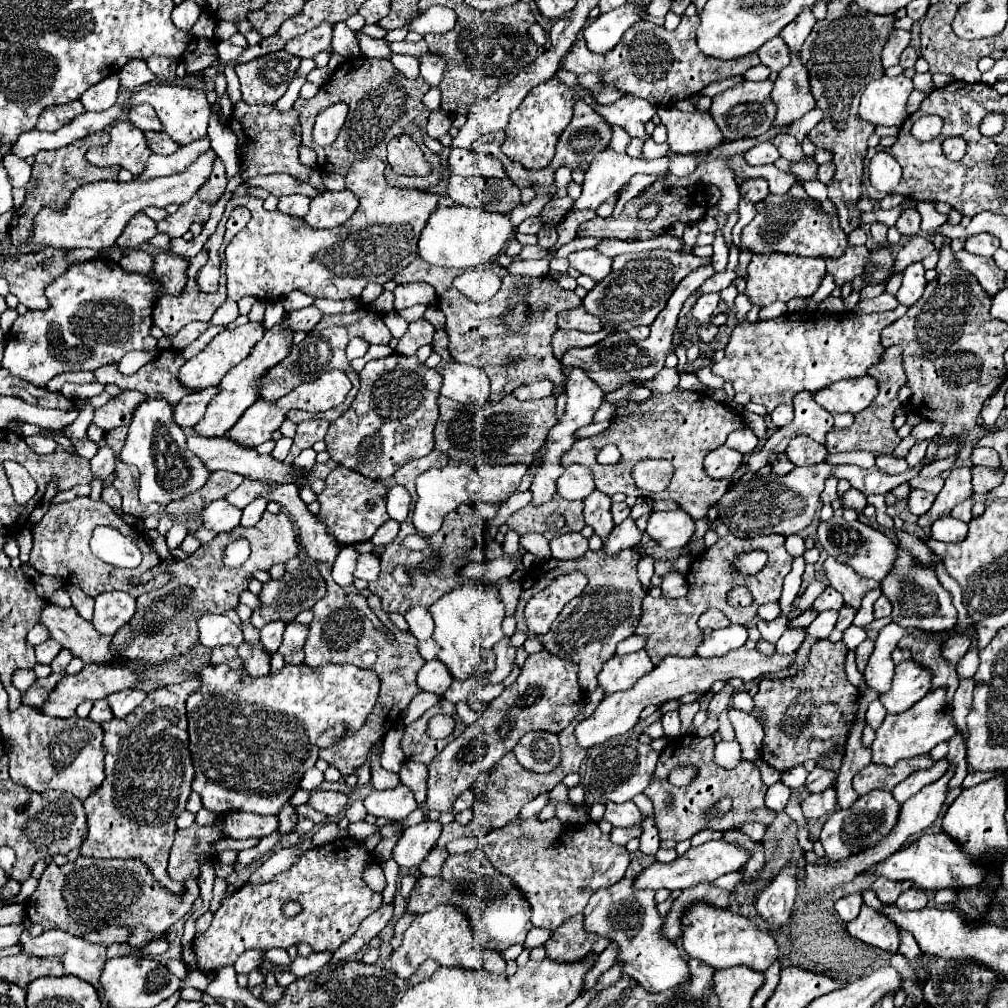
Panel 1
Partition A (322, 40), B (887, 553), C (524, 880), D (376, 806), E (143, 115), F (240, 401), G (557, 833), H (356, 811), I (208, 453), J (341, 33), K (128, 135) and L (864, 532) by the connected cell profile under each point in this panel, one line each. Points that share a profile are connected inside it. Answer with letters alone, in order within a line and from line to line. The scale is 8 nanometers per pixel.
A
B L
C G
D
E
F
H
I
J
K

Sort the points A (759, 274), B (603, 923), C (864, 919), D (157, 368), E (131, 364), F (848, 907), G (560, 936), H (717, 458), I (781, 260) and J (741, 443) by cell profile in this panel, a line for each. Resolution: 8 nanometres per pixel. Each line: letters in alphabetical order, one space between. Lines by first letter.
A I
B
C
D
E
F
G
H
J

